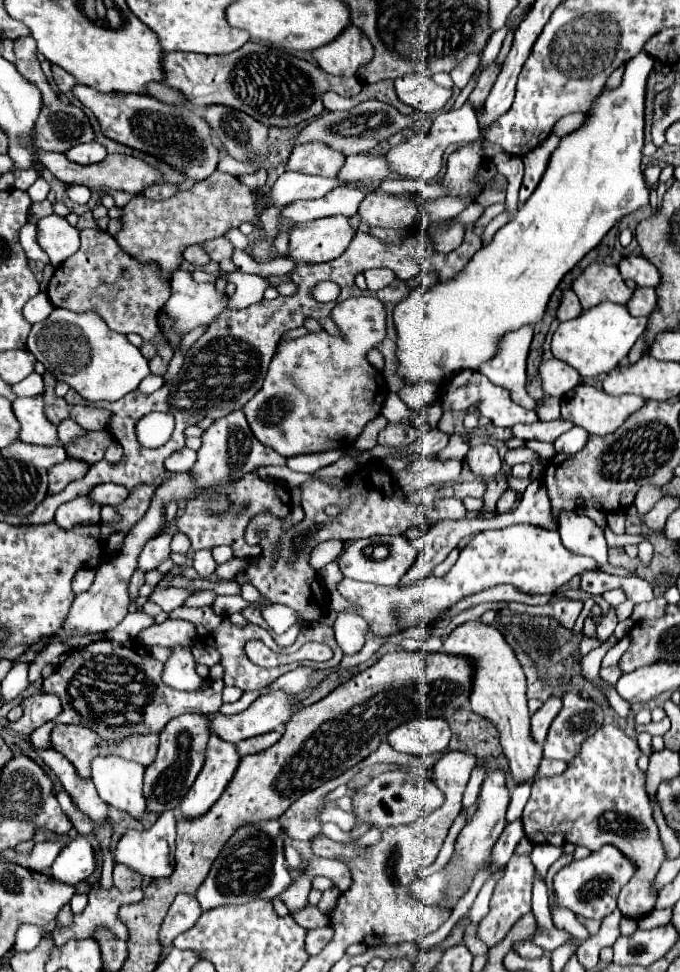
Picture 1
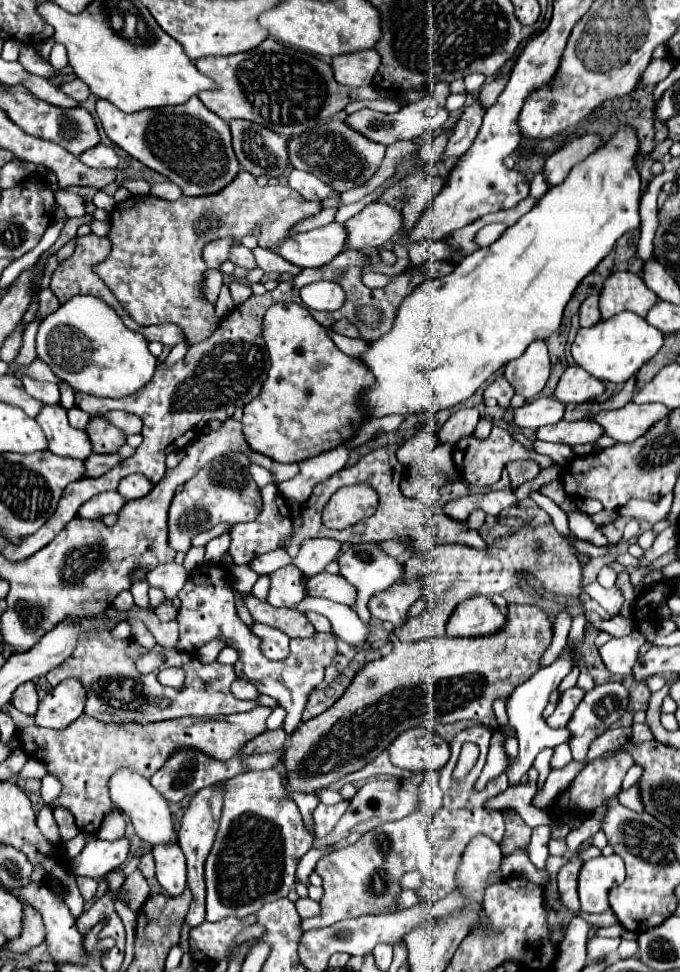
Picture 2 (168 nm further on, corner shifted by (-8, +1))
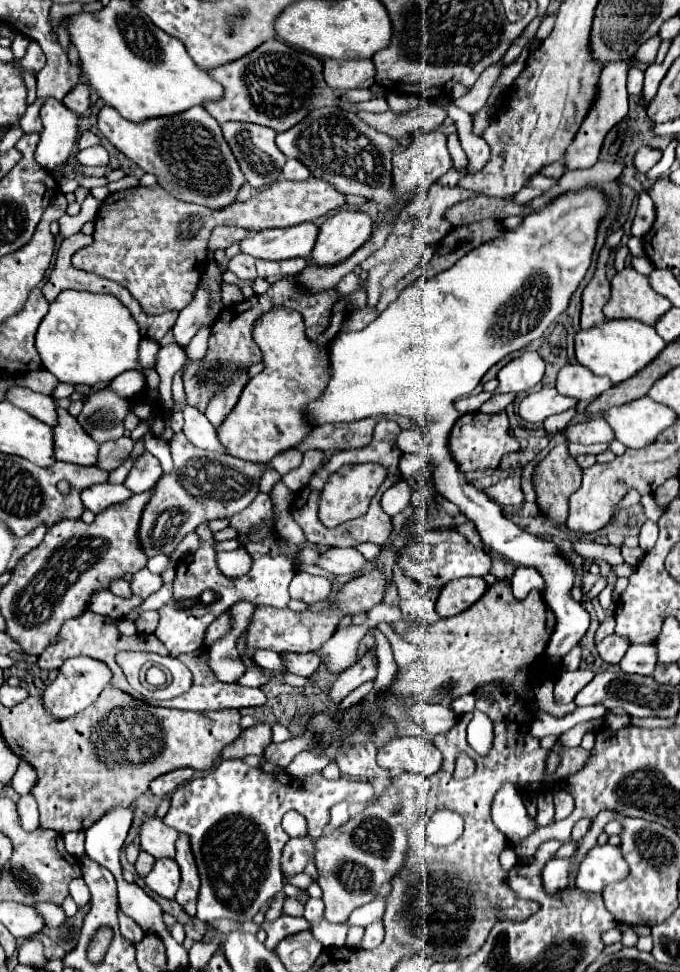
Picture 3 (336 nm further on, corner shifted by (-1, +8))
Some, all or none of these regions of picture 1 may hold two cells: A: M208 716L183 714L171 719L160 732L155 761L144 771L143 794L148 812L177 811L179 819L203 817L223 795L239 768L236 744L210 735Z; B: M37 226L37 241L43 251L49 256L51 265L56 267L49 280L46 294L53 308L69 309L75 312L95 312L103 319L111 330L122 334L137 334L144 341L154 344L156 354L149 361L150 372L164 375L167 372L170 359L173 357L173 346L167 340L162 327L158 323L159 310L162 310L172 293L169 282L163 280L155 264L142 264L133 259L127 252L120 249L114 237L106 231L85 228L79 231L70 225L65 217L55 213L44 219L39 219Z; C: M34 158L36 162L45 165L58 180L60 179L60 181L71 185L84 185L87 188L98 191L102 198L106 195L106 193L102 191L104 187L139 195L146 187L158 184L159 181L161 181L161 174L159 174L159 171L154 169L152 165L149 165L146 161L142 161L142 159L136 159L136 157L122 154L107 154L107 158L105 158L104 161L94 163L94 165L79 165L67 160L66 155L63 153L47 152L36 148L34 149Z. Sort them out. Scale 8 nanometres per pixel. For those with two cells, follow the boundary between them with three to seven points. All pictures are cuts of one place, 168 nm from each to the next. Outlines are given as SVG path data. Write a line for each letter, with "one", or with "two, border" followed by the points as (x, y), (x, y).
A: two, border (210, 735), (206, 745), (205, 760), (195, 780), (179, 801), (177, 810)
B: two, border (80, 231), (77, 250), (56, 268)
C: one

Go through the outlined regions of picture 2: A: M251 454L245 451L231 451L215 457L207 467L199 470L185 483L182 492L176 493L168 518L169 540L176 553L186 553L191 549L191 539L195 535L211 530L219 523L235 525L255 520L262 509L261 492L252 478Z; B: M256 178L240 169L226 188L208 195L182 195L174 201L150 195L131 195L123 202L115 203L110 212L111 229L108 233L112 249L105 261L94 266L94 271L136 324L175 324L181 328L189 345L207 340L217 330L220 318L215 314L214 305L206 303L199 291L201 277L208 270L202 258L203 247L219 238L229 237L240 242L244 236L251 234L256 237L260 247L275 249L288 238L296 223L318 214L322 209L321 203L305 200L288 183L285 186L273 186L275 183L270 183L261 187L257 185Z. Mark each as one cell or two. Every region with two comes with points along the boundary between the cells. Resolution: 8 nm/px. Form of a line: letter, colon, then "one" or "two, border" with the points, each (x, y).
A: one
B: one

